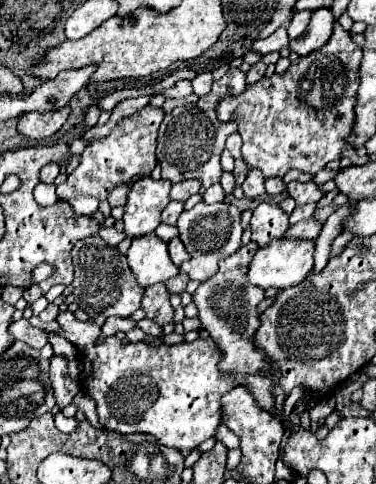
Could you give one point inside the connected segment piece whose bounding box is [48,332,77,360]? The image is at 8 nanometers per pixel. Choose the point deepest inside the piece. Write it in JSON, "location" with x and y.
{"location":[60,345]}

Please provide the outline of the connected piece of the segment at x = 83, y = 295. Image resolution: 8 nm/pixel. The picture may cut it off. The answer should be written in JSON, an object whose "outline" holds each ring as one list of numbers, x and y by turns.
{"outline":[[89,236,73,246,71,258,75,266,75,278,73,278,75,304,79,304,79,308,87,312,91,318,99,314,127,318,139,308,143,288,135,282,135,276,127,266,127,258,117,250,117,246,109,246,99,236]]}

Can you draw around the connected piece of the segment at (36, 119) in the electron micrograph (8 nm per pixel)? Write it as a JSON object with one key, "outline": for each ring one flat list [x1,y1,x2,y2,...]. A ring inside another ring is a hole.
{"outline":[[63,106,59,110,53,110,53,112,45,112,45,114,39,114,39,112,31,112,31,114,23,114,19,118,19,124,17,124,17,130,27,136,27,138,47,138,51,134,55,134,67,120,71,108,69,106]]}

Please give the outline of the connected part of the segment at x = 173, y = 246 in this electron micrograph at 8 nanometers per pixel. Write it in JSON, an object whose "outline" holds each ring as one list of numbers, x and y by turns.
{"outline":[[173,238,173,240,169,240,169,242,167,242,167,246,169,246,171,260,173,260,177,266,189,258,189,254,187,254,187,250,185,250,185,246,183,246,183,242,181,242,179,238]]}

